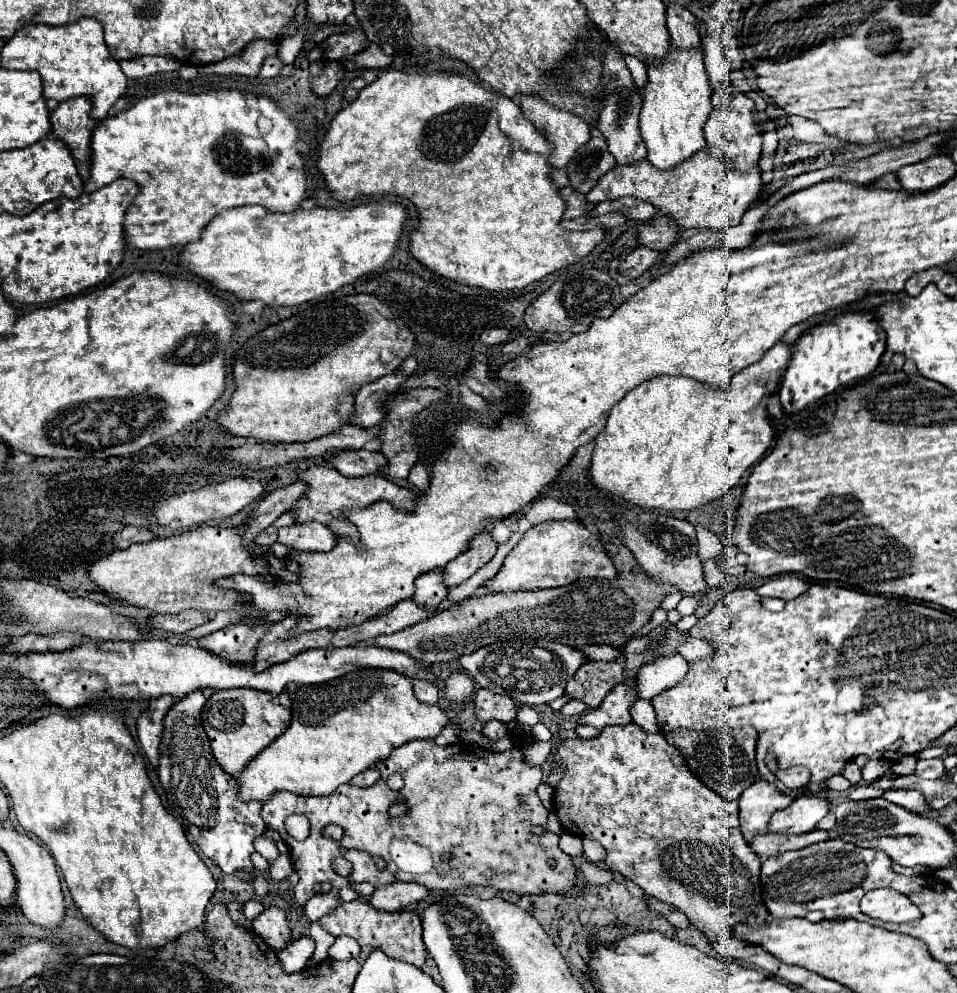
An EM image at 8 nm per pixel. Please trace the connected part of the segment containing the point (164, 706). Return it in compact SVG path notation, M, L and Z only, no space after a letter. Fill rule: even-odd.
M171 696L151 700L149 708L137 720L139 742L145 750L145 756L149 758L151 766L155 766L155 768L157 768L157 762L159 762L159 740L161 740L161 730L163 730L163 718L165 718L169 706L173 706L175 700L177 698L171 698Z

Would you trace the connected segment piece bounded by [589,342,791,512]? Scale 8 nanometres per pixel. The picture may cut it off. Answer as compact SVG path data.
M775 344L759 362L735 376L729 392L703 386L685 376L657 376L639 384L613 406L607 426L595 438L589 466L593 486L609 498L619 496L625 502L665 512L695 510L723 498L739 484L745 470L765 456L773 442L775 432L767 414L767 400L779 390L789 358L791 346Z

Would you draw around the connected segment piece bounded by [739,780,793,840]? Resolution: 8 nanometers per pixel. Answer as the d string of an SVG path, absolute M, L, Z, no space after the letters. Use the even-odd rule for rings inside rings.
M753 782L739 800L739 822L743 836L751 840L755 834L765 834L771 814L789 806L791 800L793 798L779 792L777 786L771 782Z

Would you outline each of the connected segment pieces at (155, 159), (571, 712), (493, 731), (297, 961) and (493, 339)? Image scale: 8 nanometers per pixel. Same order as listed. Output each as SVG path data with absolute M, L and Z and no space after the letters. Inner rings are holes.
M167 90L167 92L157 92L153 96L147 96L143 100L139 100L135 106L119 112L117 116L107 116L105 120L101 120L91 136L91 176L89 180L83 184L83 194L95 192L107 184L111 184L117 178L127 178L131 182L135 182L139 186L139 194L135 196L133 204L129 206L127 214L125 214L125 242L133 248L139 250L163 250L163 248L171 248L171 246L185 246L189 242L199 240L201 230L211 222L213 216L217 216L221 210L227 208L237 208L237 206L249 206L249 204L257 204L263 206L265 210L271 212L293 212L297 208L297 204L301 200L307 198L307 188L305 188L305 170L303 170L303 158L301 154L295 150L295 142L297 142L297 134L291 132L295 130L295 122L287 118L287 114L279 108L279 104L267 96L257 96L257 94L245 94L245 92L237 92L237 90L223 90L223 92L203 92L203 94L185 94L185 92L175 92L175 90ZM259 118L265 118L267 128L259 128ZM247 138L261 138L265 142L265 152L261 150L251 150L245 146L245 142L241 144L243 148L237 148L237 140L247 140Z
M571 700L571 702L567 702L567 704L561 708L561 712L563 712L565 716L579 716L579 714L583 714L583 712L587 712L587 710L589 710L589 706L583 704L583 702L577 702L577 700Z
M493 720L493 722L485 722L485 726L483 726L483 736L487 736L489 740L499 740L505 734L507 734L507 724L505 722Z
M303 936L299 940L295 940L293 944L289 944L285 950L281 950L277 956L281 960L281 966L289 972L301 972L307 964L307 960L313 956L315 950L315 942L309 936Z
M491 328L491 330L485 330L481 334L481 342L483 344L501 344L501 342L507 342L509 340L509 330L507 328Z

